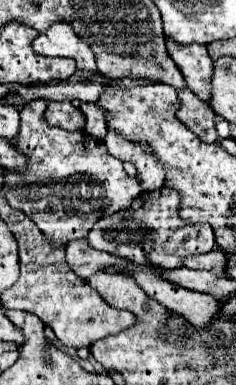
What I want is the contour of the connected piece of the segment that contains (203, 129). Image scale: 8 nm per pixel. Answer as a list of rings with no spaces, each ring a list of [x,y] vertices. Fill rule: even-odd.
[[[189,87],[177,89],[177,97],[181,97],[177,119],[181,119],[181,123],[203,143],[215,143],[219,137],[215,131],[215,113],[209,103],[201,101]]]

